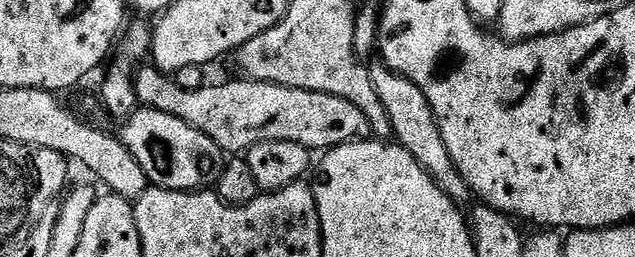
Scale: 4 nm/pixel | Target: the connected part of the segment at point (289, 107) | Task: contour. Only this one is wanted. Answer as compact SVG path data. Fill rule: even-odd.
M151 63L145 64L135 74L136 95L143 108L166 111L166 115L174 115L178 119L182 119L187 125L197 129L199 133L204 133L210 139L214 139L214 143L218 143L218 147L228 155L243 154L263 141L289 141L304 145L309 151L317 151L316 149L327 151L336 145L345 145L348 141L369 136L370 130L366 115L362 115L362 111L358 111L358 107L354 107L354 103L350 103L346 99L318 91L291 89L274 83L235 80L228 81L225 85L206 83L200 89L187 89L178 87L176 80L169 74L161 73Z

